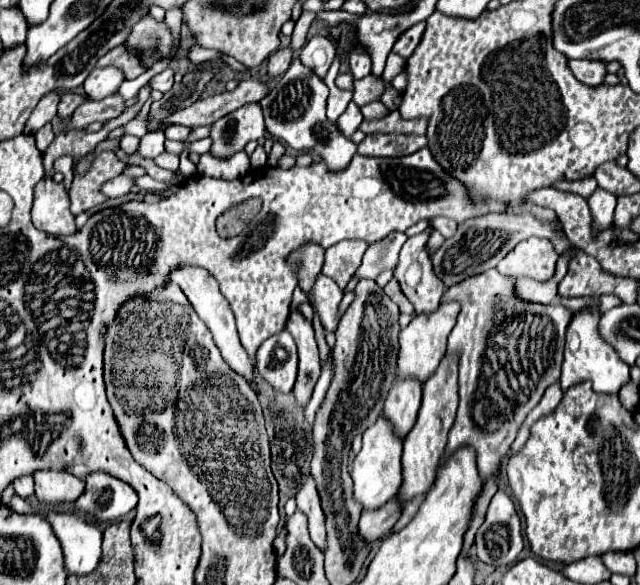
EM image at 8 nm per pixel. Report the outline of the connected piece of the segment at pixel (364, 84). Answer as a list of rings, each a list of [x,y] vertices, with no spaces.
[[[370,74],[363,79],[354,81],[352,101],[359,107],[364,106],[375,100],[380,100],[384,90],[385,83],[382,77],[376,78]]]

